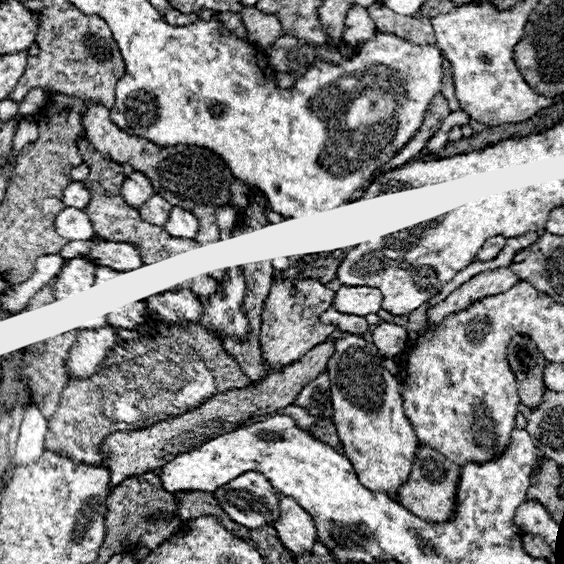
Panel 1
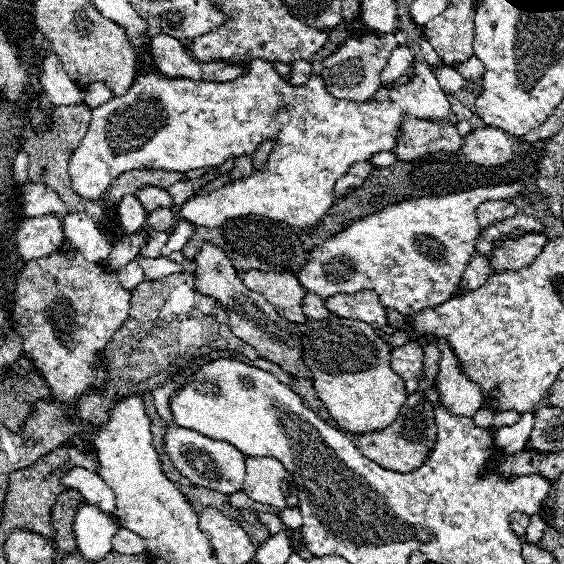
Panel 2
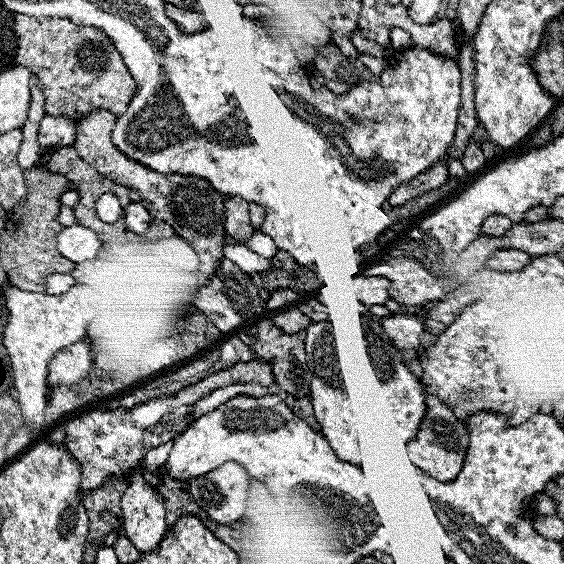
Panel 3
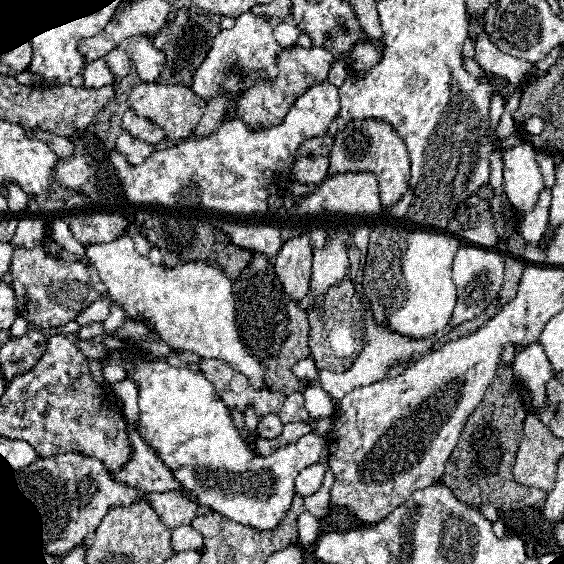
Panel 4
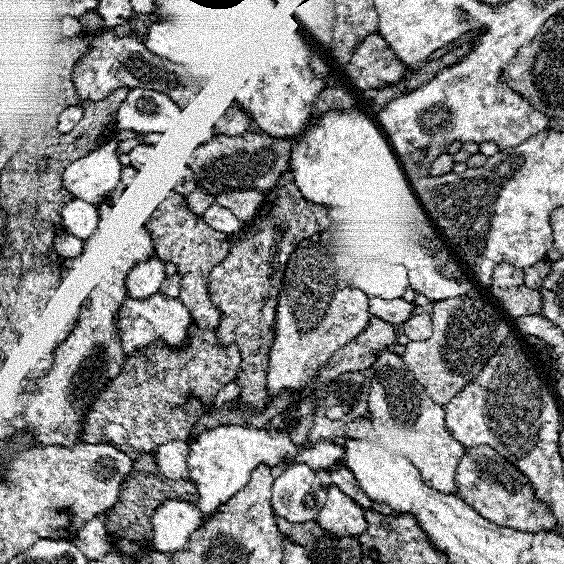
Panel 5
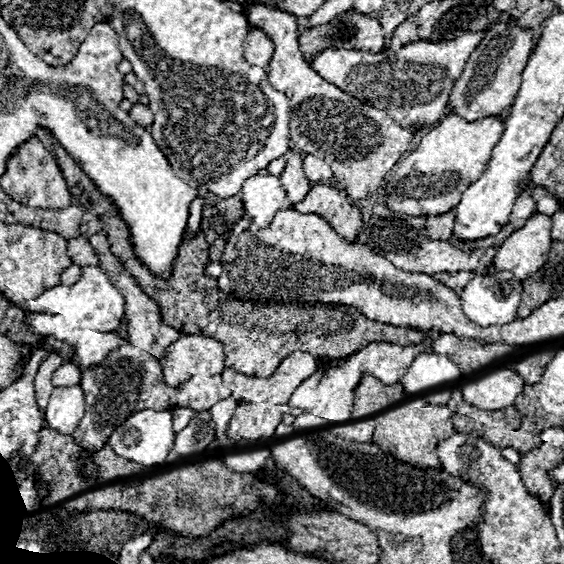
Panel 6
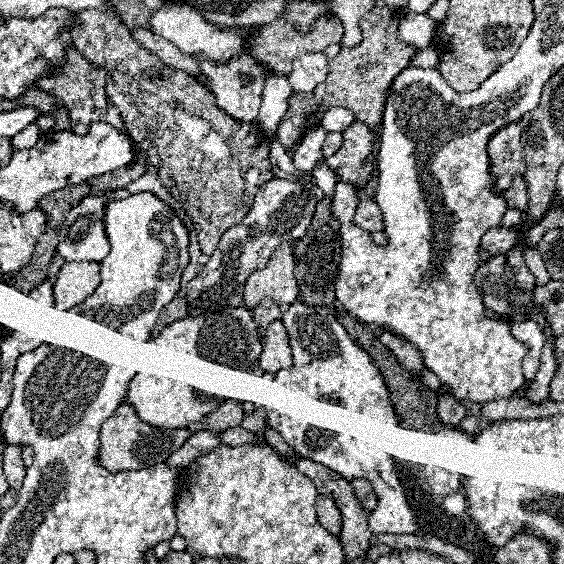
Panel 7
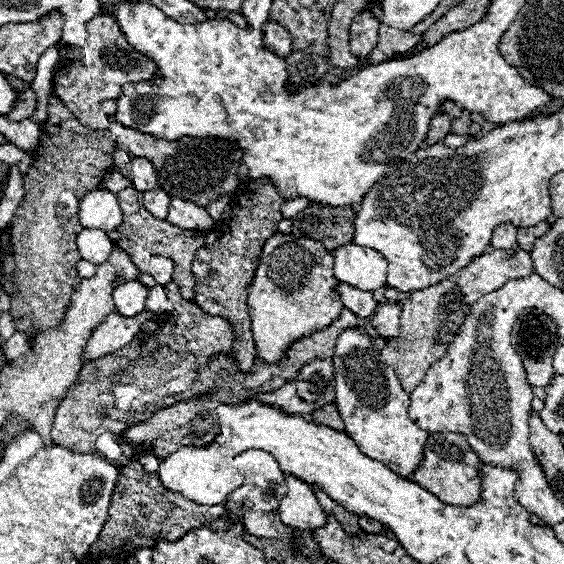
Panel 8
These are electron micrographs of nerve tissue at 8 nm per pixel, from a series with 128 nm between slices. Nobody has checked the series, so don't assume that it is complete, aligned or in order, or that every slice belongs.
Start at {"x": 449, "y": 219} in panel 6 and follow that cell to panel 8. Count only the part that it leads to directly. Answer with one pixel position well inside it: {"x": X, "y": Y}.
{"x": 328, "y": 416}

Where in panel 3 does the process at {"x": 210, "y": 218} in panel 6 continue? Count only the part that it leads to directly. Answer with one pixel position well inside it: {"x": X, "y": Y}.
{"x": 285, "y": 271}

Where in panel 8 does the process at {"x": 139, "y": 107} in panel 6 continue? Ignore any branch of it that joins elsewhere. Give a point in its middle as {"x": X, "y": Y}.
{"x": 440, "y": 124}

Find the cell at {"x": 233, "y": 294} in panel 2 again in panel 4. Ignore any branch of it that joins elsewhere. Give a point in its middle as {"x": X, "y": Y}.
{"x": 330, "y": 264}

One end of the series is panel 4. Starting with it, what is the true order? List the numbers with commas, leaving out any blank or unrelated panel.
4, 2, 7, 3, 1, 8, 5, 6

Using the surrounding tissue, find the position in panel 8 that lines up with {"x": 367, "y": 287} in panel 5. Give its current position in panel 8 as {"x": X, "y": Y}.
{"x": 346, "y": 270}

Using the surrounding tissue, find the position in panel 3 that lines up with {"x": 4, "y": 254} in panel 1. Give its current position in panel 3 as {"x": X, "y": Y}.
{"x": 10, "y": 271}

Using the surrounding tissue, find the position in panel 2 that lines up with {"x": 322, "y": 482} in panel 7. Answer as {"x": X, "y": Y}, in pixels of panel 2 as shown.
{"x": 490, "y": 258}

